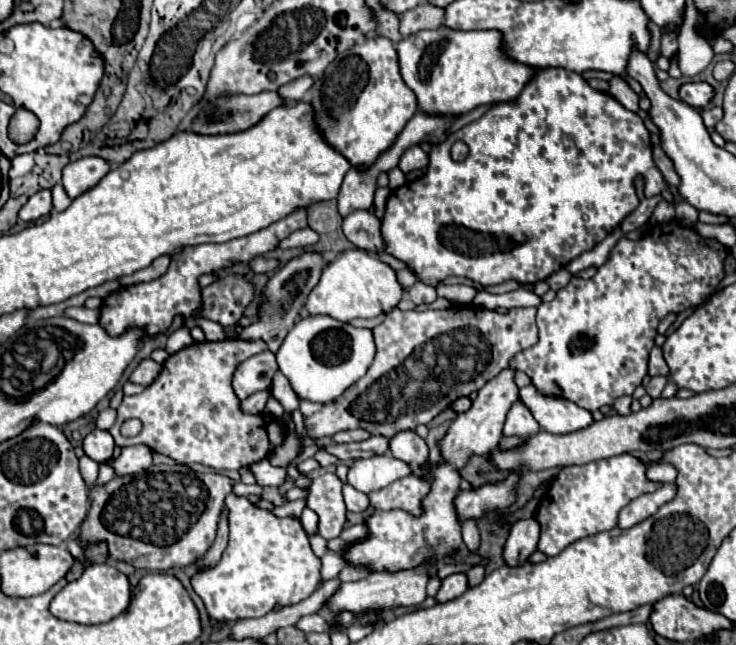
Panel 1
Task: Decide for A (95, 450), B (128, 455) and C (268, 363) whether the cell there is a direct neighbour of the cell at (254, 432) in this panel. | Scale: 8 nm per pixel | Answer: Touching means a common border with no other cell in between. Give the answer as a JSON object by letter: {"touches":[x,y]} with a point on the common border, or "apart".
{"A":{"touches":[112,437]},"B":{"touches":[139,444]},"C":{"touches":[236,368]}}

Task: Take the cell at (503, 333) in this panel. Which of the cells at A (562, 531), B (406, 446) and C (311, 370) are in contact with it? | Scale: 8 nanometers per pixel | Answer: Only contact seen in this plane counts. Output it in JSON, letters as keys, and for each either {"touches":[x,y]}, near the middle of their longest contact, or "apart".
{"A":"apart","B":{"touches":[400,432]},"C":{"touches":[349,385]}}

